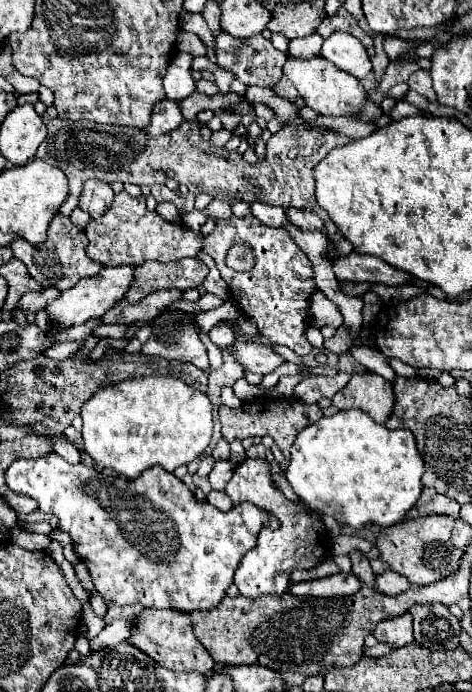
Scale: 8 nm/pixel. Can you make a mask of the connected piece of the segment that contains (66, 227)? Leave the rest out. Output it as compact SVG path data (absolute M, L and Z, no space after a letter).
M57 215L53 217L51 225L49 225L49 233L47 233L47 241L41 245L29 245L27 241L13 241L11 249L13 255L23 261L29 269L29 275L43 287L57 287L57 289L69 289L71 285L75 285L79 279L89 277L89 275L97 275L101 271L101 265L93 263L87 255L85 255L85 245L87 245L87 237L85 231L77 225L71 223L71 219L67 215Z

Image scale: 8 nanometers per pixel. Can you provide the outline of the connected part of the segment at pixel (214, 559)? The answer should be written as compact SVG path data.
M47 453L39 459L15 459L7 471L5 471L5 483L13 493L19 495L27 495L31 499L35 499L39 503L39 509L45 513L53 513L59 517L59 525L63 531L67 531L73 539L75 551L77 555L87 563L91 581L95 585L95 589L103 595L105 601L113 601L115 605L133 605L133 603L141 603L143 607L153 607L153 609L177 609L177 611L195 611L195 609L211 609L215 607L227 593L227 587L233 583L233 573L241 561L241 557L255 545L257 541L257 533L263 525L269 525L271 529L279 529L281 521L277 517L273 517L273 513L253 505L253 503L239 503L235 505L229 513L223 513L219 509L215 509L213 505L209 505L207 501L197 501L195 495L189 491L189 487L177 479L173 473L165 471L161 465L153 465L149 469L145 469L137 479L125 479L125 477L111 477L111 475L103 475L97 469L89 469L81 463L71 465L67 463L61 455L57 453Z

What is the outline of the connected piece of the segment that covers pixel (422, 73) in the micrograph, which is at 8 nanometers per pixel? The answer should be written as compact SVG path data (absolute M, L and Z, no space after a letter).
M427 69L415 71L415 73L409 77L407 85L409 85L409 89L417 91L417 93L423 95L425 99L435 101L435 91L433 91L433 87L431 87L431 73L429 73Z

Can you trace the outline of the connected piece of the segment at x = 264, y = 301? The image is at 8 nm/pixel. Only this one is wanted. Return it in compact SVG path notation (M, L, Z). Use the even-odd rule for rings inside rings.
M247 215L243 219L219 219L215 231L205 237L203 251L215 259L221 277L231 289L231 299L247 317L257 323L263 337L269 337L273 343L287 345L301 357L313 351L311 343L305 337L305 331L309 327L311 297L317 291L313 279L313 265L283 225L267 227L261 225L261 221L257 221L253 215ZM239 241L249 245L255 253L255 267L249 271L233 271L225 265L227 251Z

